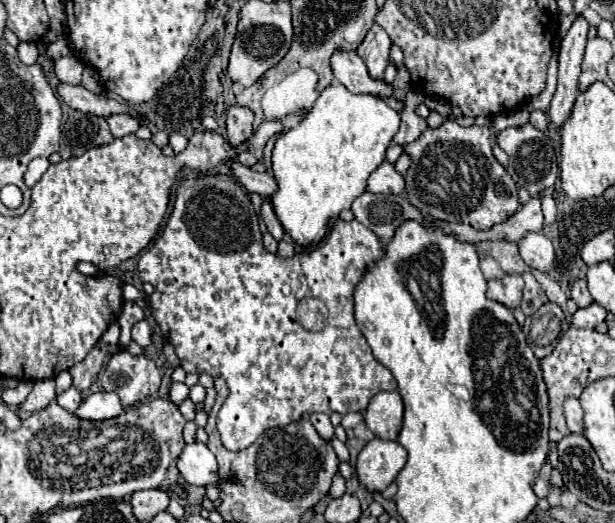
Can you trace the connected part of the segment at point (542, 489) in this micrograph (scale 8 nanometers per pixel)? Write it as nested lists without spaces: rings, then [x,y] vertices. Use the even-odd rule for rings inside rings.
[[[546,462],[544,464],[544,468],[542,468],[542,474],[540,474],[540,478],[536,480],[536,484],[534,484],[534,492],[536,492],[536,496],[538,498],[546,498],[548,496],[548,488],[550,488],[550,484],[548,484],[548,480],[550,480],[550,462]]]

